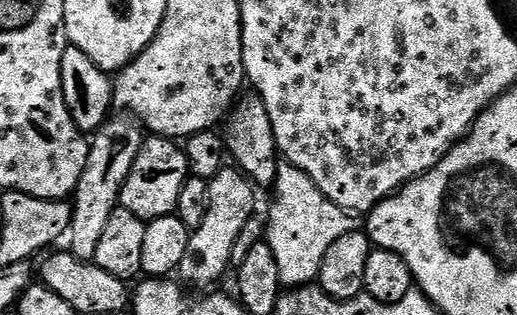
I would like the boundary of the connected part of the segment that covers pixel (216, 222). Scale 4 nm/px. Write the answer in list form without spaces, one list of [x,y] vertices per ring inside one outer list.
[[[225,167],[216,177],[210,178],[209,211],[201,222],[201,227],[191,230],[185,259],[181,259],[177,270],[180,282],[188,286],[196,285],[191,287],[199,291],[218,286],[215,284],[226,275],[227,268],[232,268],[233,247],[237,247],[237,238],[241,236],[241,230],[245,228],[245,223],[249,223],[251,217],[256,216],[255,192],[256,186],[235,167]]]

